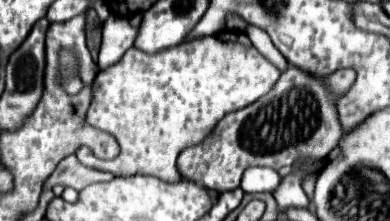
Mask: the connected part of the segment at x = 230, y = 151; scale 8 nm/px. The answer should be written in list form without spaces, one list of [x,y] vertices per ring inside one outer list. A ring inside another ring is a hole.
[[[288,68],[276,86],[258,102],[226,114],[200,144],[186,148],[180,156],[180,174],[204,188],[218,192],[236,190],[242,174],[250,166],[268,166],[280,170],[302,158],[324,160],[338,146],[342,126],[336,116],[336,94],[354,84],[352,70],[340,70],[328,80],[316,80],[298,68]]]

